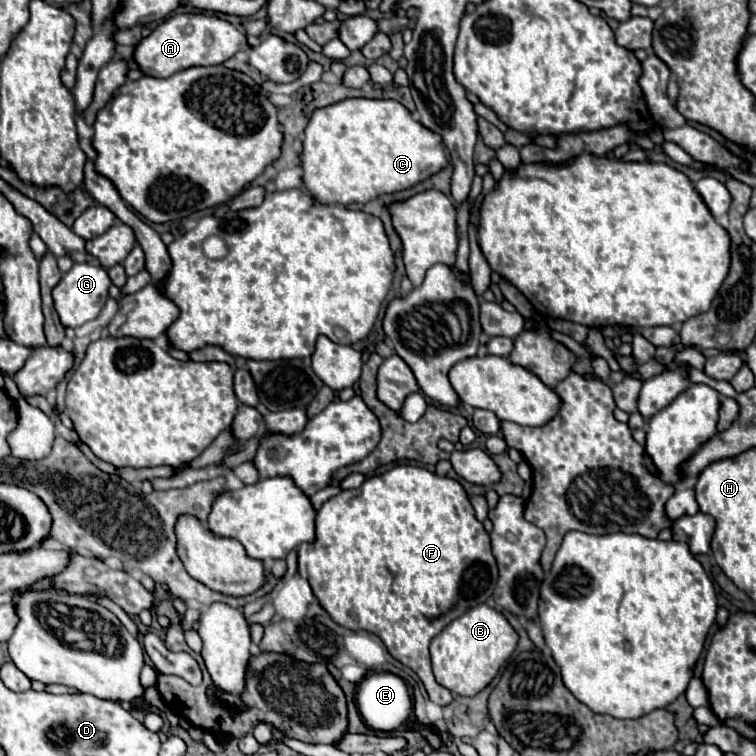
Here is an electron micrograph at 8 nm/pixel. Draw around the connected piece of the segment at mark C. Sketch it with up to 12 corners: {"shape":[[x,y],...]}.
{"shape":[[396,100],[314,110],[300,156],[322,204],[366,204],[444,170]]}

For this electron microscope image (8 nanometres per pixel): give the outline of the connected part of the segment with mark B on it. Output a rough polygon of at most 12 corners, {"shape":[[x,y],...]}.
{"shape":[[478,604],[430,644],[438,684],[486,688],[518,644],[502,612]]}

